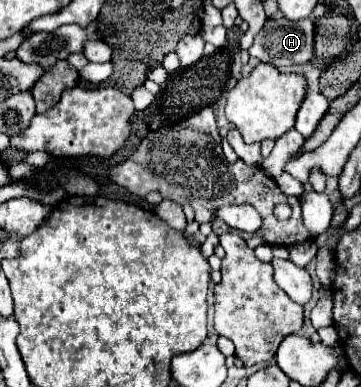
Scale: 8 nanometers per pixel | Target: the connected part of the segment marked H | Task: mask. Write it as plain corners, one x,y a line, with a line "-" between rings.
309,18
289,22
267,20
255,36
249,54
261,62
271,62
277,68
303,64
313,58
313,22

